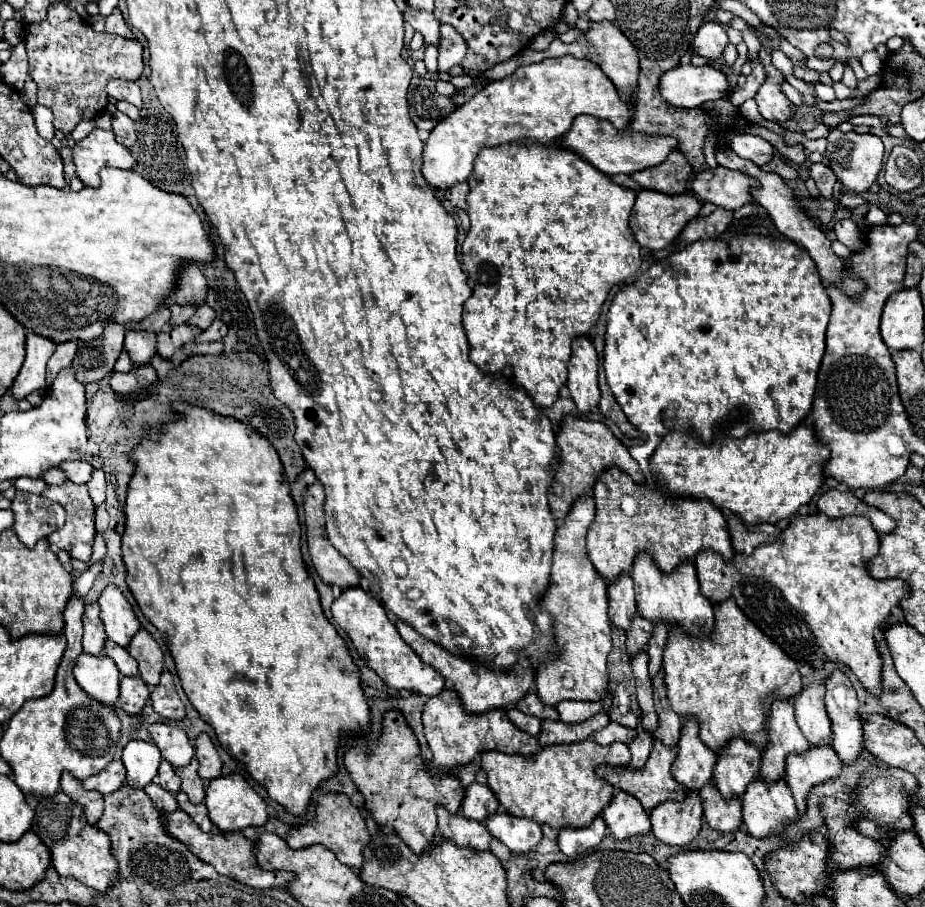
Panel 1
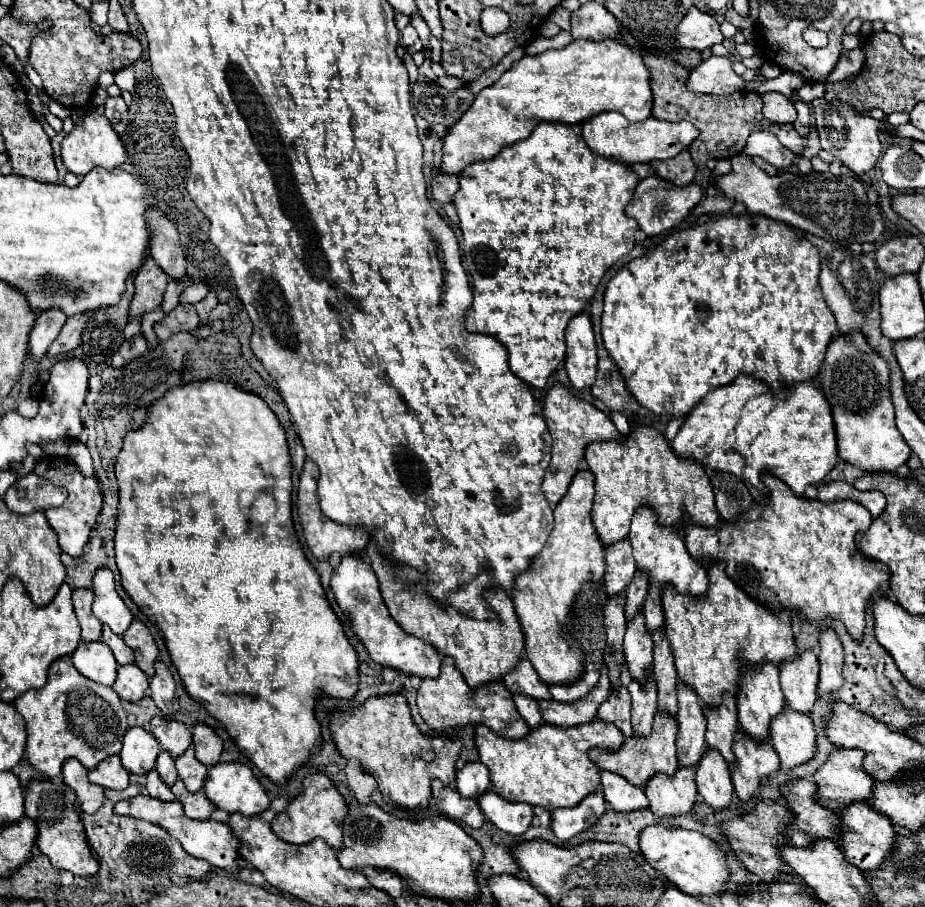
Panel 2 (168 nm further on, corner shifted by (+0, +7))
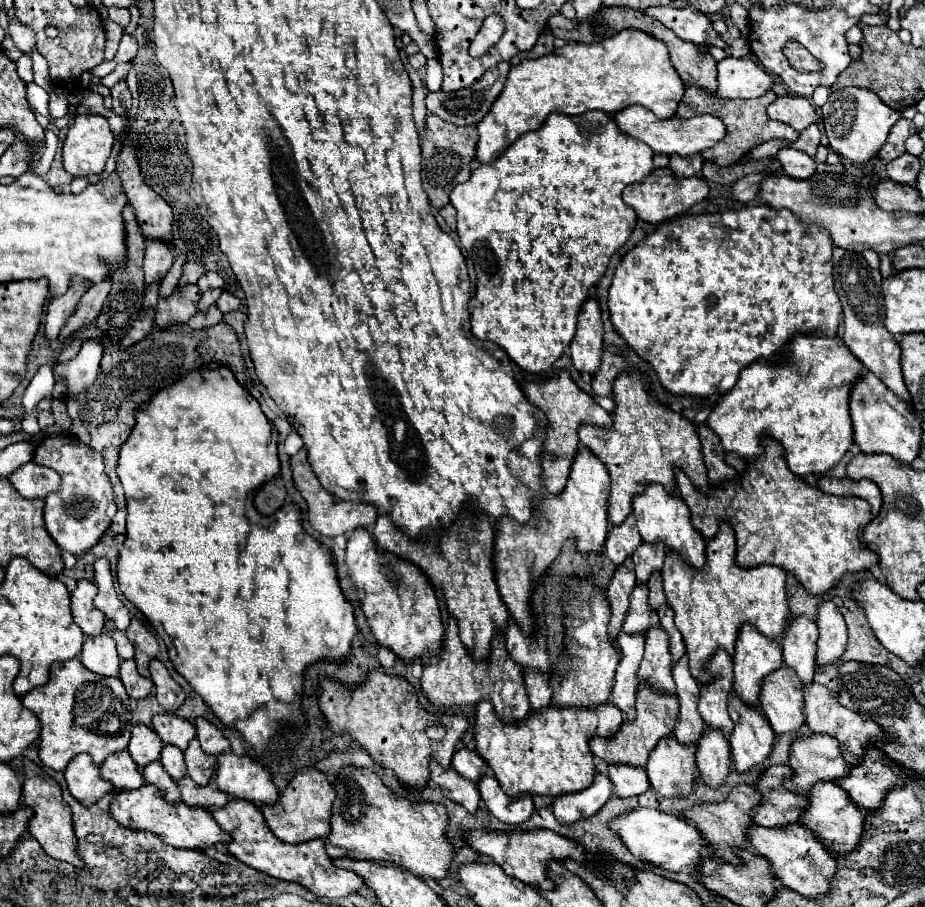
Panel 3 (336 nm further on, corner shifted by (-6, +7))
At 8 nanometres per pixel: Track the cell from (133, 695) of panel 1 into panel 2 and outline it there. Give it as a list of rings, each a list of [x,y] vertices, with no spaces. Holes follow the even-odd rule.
[[[126,664],[118,668],[118,678],[112,686],[122,700],[138,702],[144,698],[148,690],[148,678],[142,670],[136,668],[136,664]]]

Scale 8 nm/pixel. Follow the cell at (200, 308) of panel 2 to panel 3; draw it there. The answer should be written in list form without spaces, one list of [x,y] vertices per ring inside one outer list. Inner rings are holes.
[[[214,288],[214,290],[204,292],[202,298],[200,298],[200,302],[198,302],[198,310],[200,310],[200,312],[206,312],[206,310],[218,300],[220,294],[222,294],[222,288]]]

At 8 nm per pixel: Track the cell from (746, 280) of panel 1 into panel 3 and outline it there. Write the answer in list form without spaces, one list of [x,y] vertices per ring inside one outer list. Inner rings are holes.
[[[764,204],[760,206],[746,206],[740,210],[730,210],[722,214],[702,214],[692,216],[684,214],[680,218],[668,220],[660,224],[648,238],[644,238],[634,250],[630,250],[622,262],[618,264],[610,292],[608,292],[608,308],[610,308],[610,320],[614,330],[620,334],[620,338],[626,342],[628,348],[632,348],[642,360],[646,360],[652,370],[656,372],[660,384],[666,392],[672,396],[698,396],[708,398],[714,394],[726,394],[738,380],[738,374],[744,366],[756,362],[756,360],[780,360],[784,356],[784,348],[790,344],[790,340],[796,334],[810,334],[810,336],[836,336],[842,320],[842,304],[838,300],[838,294],[834,292],[834,280],[832,280],[832,238],[828,232],[824,232],[818,226],[802,224],[792,212],[788,210],[774,210]]]

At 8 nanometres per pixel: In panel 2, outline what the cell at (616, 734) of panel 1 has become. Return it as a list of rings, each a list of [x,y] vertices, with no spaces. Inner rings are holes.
[[[626,664],[622,666],[620,672],[620,688],[616,690],[616,694],[608,696],[608,700],[604,700],[598,708],[598,718],[616,724],[624,738],[632,736],[632,722],[630,722],[630,694],[628,694],[628,684],[632,682],[632,676],[626,668]]]

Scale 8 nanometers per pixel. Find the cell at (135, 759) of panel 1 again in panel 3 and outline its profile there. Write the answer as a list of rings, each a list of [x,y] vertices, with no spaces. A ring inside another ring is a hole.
[[[136,724],[132,728],[132,738],[128,744],[128,752],[132,756],[132,760],[138,766],[148,766],[150,762],[158,760],[160,750],[162,750],[162,740],[160,736],[156,736],[156,732],[144,724]]]

